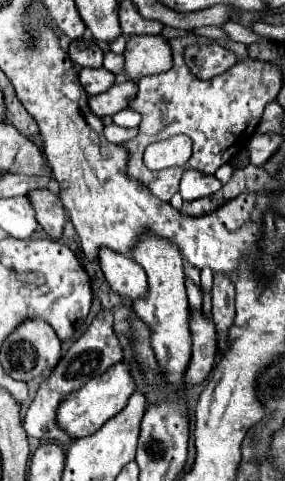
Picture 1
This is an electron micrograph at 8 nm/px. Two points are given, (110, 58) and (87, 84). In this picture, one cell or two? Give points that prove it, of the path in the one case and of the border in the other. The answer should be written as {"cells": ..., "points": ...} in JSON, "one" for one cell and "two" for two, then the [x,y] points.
{"cells":"two","points":[[103,66],[106,69],[108,69],[108,71],[114,73],[114,75],[117,76],[118,79]]}

